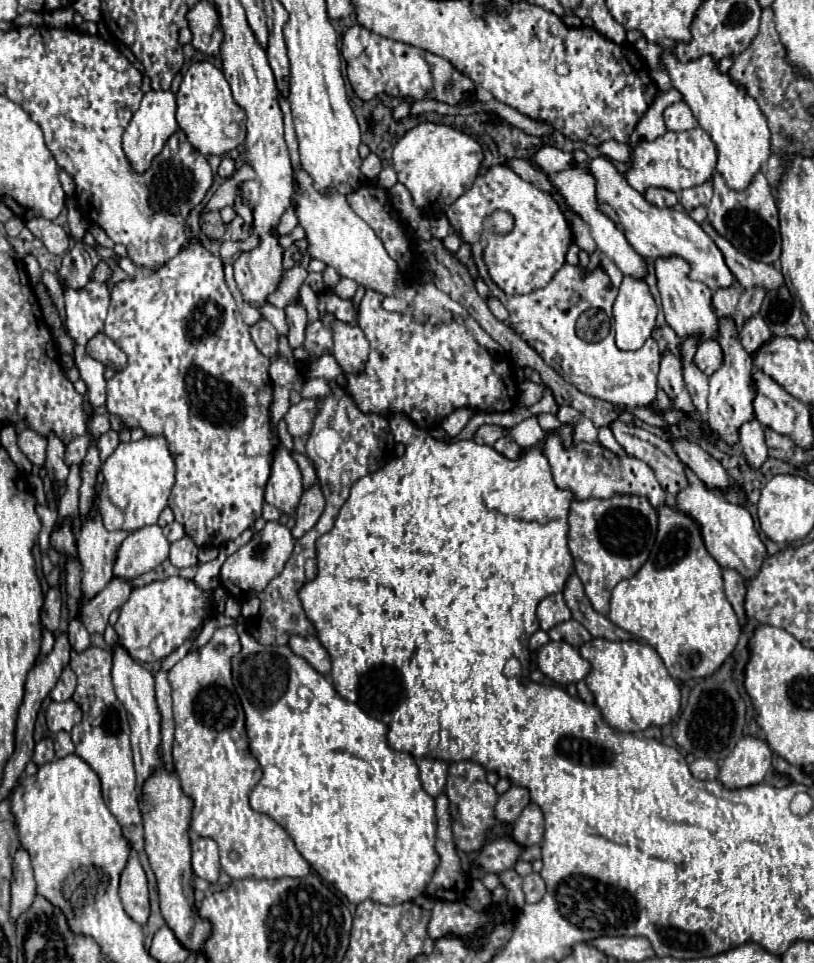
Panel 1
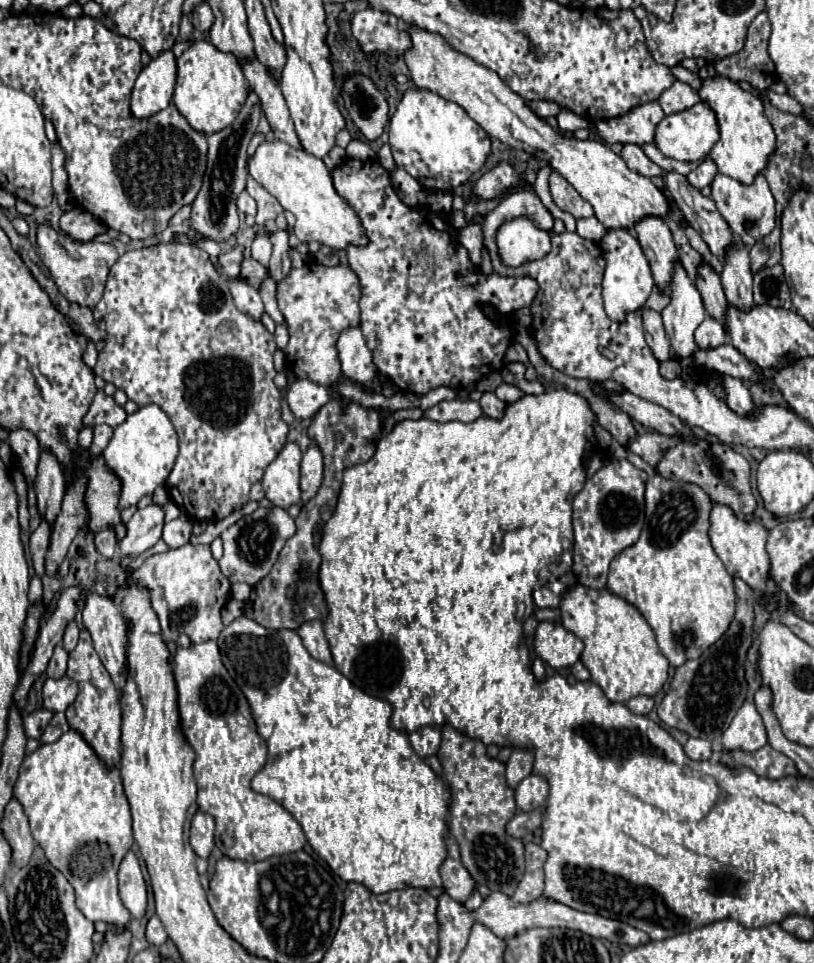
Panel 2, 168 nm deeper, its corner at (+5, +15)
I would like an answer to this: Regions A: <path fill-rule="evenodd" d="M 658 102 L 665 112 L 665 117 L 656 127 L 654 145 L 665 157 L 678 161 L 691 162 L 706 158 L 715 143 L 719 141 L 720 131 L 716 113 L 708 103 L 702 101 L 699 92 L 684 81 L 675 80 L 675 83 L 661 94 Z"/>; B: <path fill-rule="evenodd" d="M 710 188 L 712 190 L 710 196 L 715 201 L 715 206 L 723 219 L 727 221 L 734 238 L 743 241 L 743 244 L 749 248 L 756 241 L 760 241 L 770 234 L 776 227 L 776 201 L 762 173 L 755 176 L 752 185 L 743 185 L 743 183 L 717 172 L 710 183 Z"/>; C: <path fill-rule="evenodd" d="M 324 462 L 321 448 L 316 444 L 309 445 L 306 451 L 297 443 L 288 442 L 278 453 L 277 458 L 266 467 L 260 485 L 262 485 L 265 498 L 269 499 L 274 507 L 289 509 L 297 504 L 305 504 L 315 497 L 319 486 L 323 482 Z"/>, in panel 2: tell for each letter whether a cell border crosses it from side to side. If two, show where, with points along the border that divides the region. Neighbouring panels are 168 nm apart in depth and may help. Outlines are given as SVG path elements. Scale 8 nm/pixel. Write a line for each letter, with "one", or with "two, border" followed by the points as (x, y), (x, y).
A: two, border (701, 100), (678, 112), (665, 114)
B: one
C: two, border (302, 452), (299, 464), (299, 488), (301, 490), (302, 503)

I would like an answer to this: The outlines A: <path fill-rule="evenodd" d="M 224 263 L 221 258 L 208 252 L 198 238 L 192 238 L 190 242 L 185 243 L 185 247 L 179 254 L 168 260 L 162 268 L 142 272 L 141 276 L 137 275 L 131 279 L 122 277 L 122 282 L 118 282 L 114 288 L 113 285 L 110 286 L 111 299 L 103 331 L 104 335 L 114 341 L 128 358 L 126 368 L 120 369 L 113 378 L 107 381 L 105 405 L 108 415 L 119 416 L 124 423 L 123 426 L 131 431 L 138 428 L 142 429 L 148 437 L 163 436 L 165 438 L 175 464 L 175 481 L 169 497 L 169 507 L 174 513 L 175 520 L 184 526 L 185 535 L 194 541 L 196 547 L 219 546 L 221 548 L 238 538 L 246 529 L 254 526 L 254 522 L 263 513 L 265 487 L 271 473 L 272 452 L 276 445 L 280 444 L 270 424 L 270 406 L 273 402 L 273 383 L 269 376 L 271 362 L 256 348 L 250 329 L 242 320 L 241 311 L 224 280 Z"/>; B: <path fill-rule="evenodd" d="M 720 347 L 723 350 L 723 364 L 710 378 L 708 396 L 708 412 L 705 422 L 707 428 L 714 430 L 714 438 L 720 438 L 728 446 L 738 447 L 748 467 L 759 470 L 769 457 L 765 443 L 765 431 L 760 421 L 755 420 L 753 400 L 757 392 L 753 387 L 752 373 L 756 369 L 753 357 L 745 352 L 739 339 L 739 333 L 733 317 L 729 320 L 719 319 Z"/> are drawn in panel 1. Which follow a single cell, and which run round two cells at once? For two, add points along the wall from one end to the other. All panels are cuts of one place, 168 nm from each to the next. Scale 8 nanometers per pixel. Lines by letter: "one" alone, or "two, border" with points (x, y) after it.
A: one
B: two, border (754, 419), (748, 420), (739, 429), (738, 446)

